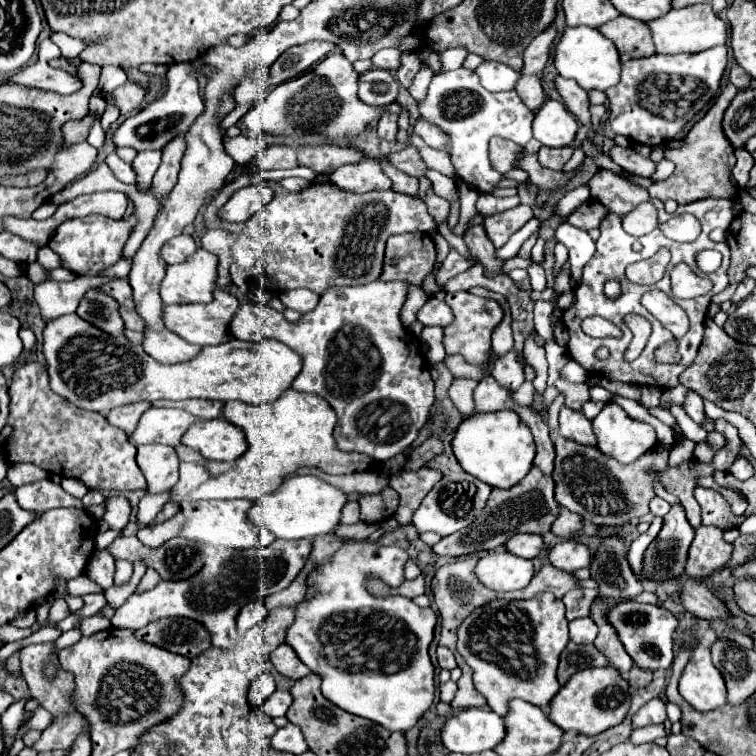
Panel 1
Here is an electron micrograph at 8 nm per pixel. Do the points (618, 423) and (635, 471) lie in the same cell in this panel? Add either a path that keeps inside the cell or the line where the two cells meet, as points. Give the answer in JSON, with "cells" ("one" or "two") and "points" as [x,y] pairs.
{"cells":"two","points":[[597,445],[602,452],[608,453],[612,458],[623,463],[630,463],[642,456],[642,454],[653,450],[658,443]]}

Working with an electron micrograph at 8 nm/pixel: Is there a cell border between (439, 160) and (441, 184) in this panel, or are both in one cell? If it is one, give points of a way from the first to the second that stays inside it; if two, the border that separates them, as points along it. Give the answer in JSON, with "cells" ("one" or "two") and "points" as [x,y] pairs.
{"cells":"two","points":[[429,168],[437,170],[438,172],[440,172],[440,174],[444,174],[446,176],[459,180]]}

